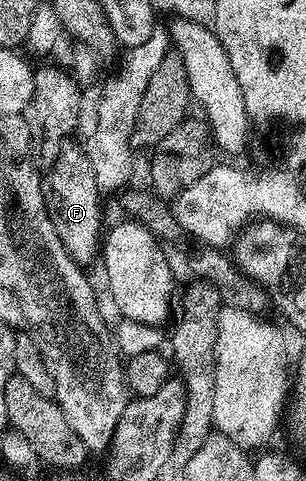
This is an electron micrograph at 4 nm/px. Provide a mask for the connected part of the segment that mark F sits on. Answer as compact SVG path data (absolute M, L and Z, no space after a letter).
M73 143L62 144L53 165L44 173L45 209L51 218L51 226L55 226L55 234L59 234L59 242L63 242L63 250L67 250L75 263L88 266L92 260L98 259L99 249L103 244L103 193L95 182L95 170L91 170L91 162L87 162L84 147L80 143Z

